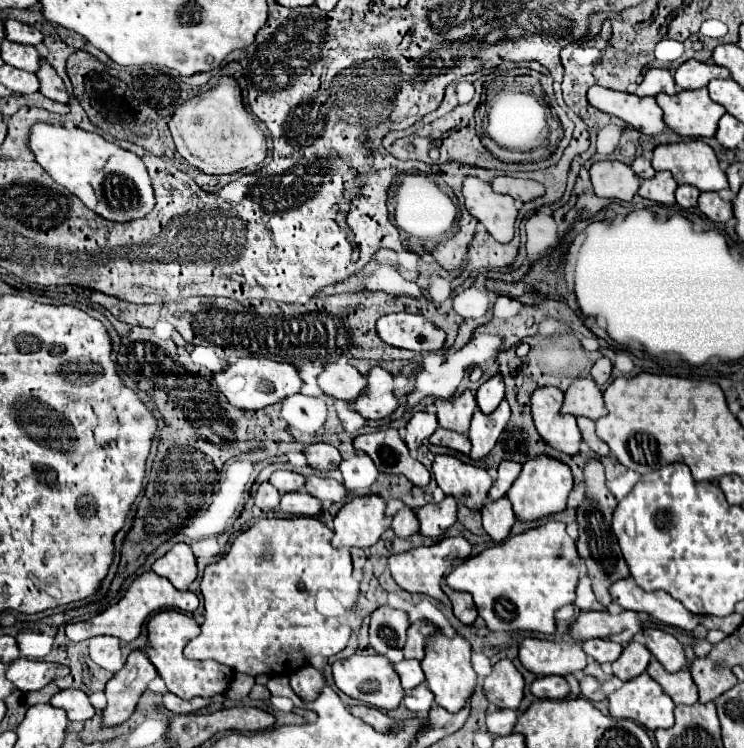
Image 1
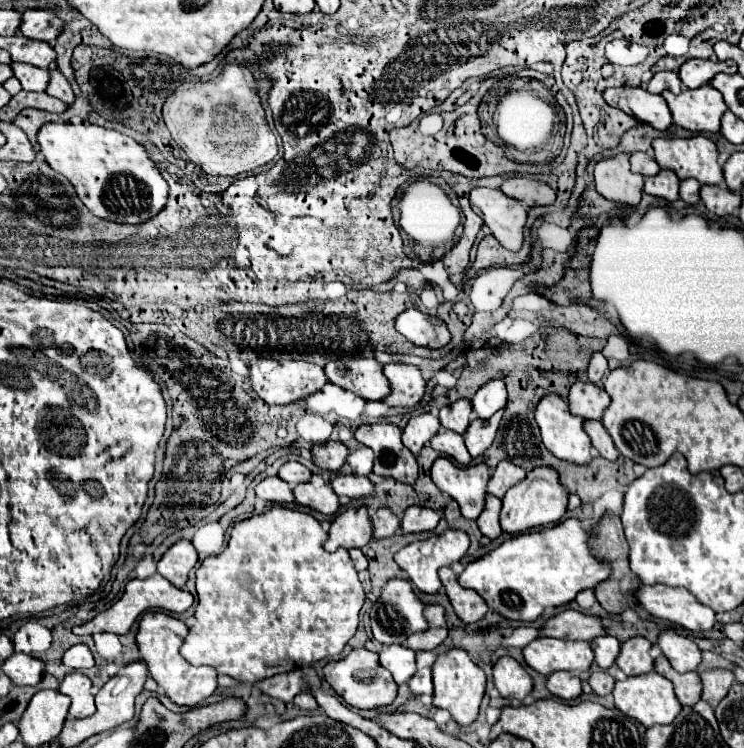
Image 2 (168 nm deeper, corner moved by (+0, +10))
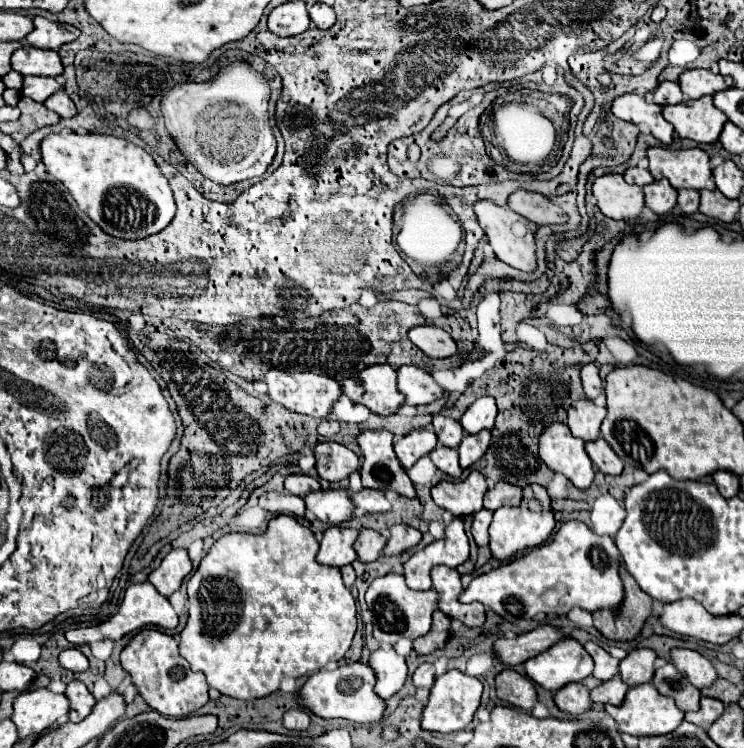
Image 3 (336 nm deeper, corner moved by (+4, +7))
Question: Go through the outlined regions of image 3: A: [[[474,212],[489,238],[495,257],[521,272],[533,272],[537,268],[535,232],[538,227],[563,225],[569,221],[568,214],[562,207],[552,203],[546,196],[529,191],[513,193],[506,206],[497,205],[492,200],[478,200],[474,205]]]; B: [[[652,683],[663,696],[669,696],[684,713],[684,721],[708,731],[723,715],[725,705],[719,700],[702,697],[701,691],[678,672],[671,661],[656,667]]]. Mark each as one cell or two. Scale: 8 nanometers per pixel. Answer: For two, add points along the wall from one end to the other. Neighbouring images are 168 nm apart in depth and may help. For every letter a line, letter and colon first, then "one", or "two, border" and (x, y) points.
A: two, border (507, 205), (523, 216), (538, 226)
B: two, border (701, 696), (698, 709), (689, 710), (684, 713)

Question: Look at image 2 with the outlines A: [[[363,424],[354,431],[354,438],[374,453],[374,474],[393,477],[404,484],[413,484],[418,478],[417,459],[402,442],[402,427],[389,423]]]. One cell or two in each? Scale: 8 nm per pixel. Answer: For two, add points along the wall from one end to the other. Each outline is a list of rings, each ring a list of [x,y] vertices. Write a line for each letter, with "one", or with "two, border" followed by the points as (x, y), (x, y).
A: one

